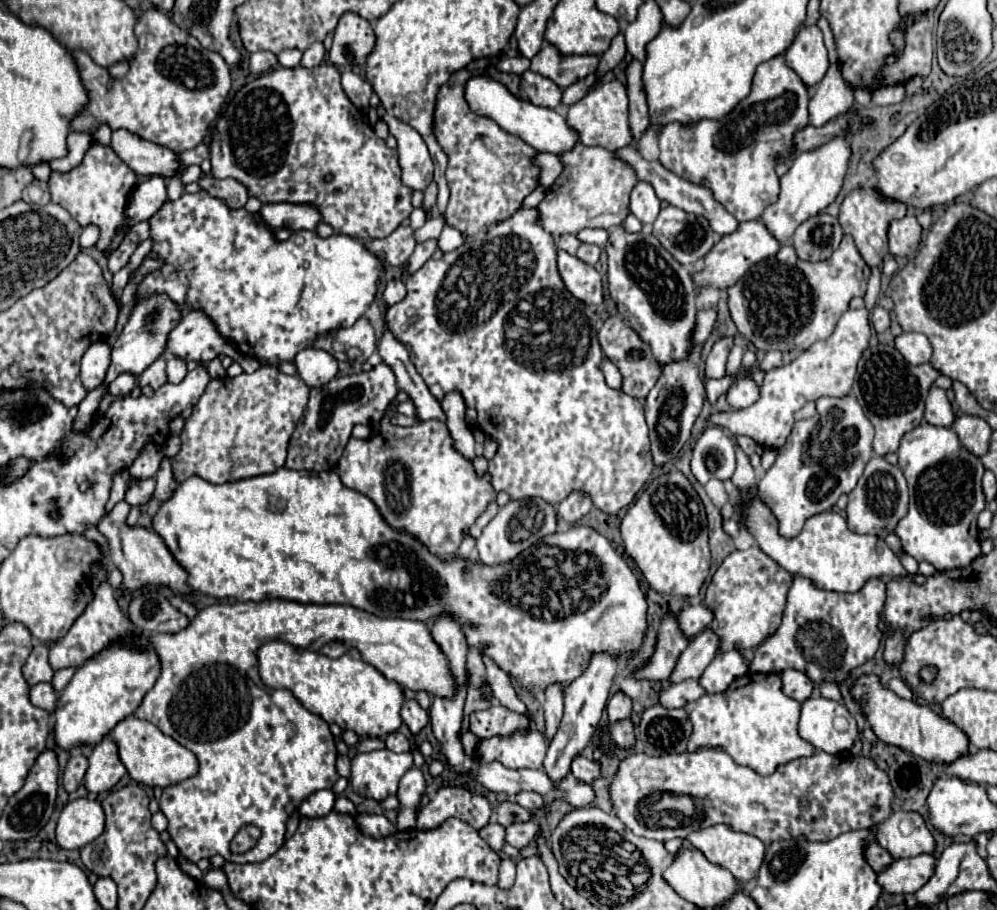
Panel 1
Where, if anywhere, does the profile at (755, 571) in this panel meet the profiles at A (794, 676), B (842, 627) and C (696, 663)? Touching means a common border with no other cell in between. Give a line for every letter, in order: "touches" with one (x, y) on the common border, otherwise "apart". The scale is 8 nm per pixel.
A: apart
B: touches (782, 614)
C: touches (718, 635)

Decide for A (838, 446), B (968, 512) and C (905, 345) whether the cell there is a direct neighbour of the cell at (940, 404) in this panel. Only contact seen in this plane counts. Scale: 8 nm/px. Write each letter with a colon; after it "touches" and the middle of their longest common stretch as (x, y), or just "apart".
A: apart
B: touches (935, 425)
C: apart

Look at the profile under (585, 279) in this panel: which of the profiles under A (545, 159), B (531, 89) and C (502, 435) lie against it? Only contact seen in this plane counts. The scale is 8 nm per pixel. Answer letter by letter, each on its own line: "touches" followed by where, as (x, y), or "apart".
A: apart
B: apart
C: touches (567, 288)

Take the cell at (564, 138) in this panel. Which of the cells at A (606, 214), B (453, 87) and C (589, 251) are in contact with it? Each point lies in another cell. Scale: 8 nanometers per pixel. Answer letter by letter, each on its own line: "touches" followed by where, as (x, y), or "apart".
A: touches (569, 149)
B: touches (491, 118)
C: apart

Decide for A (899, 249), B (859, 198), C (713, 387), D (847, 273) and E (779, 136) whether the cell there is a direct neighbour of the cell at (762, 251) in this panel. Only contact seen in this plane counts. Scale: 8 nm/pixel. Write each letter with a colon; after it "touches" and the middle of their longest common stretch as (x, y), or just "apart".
A: apart
B: apart
C: apart
D: touches (754, 264)
E: touches (749, 220)

